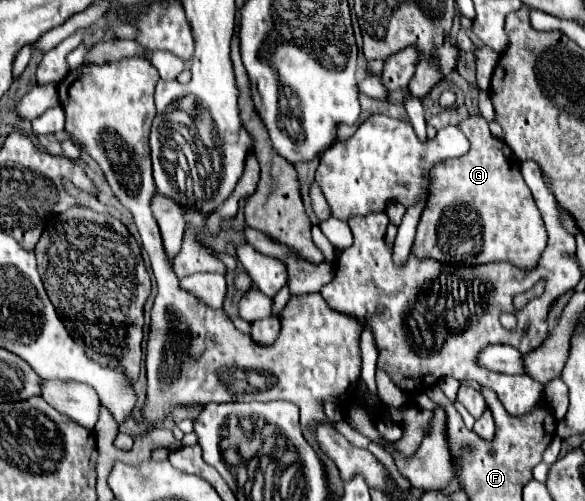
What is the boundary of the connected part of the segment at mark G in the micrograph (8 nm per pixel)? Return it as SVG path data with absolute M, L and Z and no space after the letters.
M470 116L458 126L470 140L472 148L466 158L454 162L446 160L432 170L432 200L428 200L428 208L422 212L416 228L416 238L412 244L414 256L420 260L432 258L442 264L466 264L466 266L508 262L526 272L534 270L548 244L548 234L542 216L532 200L532 194L524 184L518 160L514 160L512 150L508 148L508 144L504 144L504 140L498 140L490 134L488 122L482 116Z

